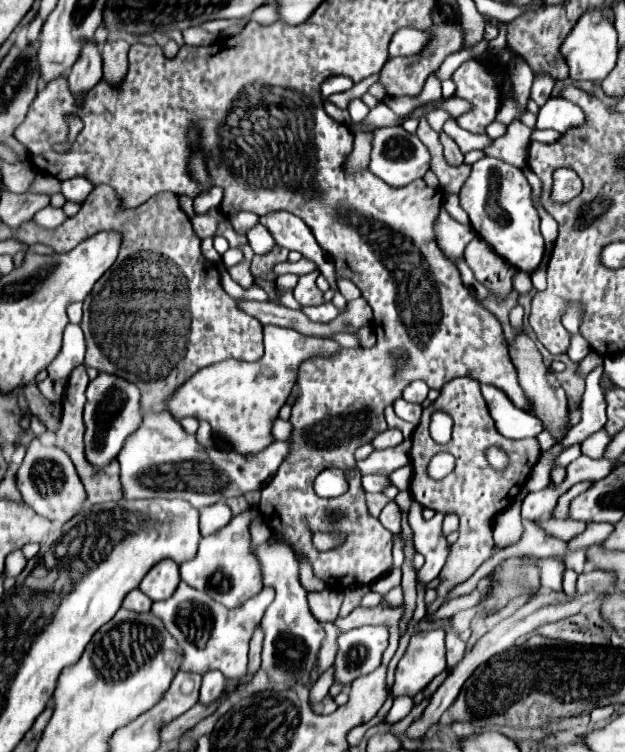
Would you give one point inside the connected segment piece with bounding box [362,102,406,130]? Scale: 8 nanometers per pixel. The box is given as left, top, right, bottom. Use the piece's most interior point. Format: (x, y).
(380, 117)

